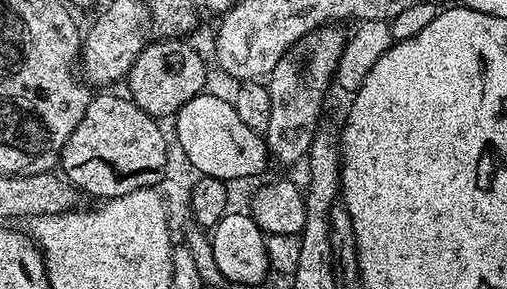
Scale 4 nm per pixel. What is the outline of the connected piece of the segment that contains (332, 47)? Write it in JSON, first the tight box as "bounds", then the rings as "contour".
{"bounds":[264,24,348,165],"contour":[[[326,24],[300,38],[268,76],[270,114],[264,140],[267,154],[282,165],[294,165],[309,154],[310,144],[319,128],[322,100],[335,80],[338,60],[348,38],[345,32],[342,34],[338,29],[341,28]]]}

